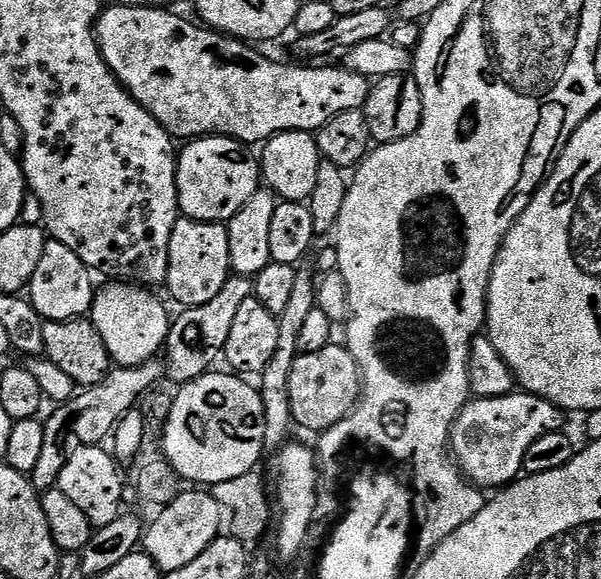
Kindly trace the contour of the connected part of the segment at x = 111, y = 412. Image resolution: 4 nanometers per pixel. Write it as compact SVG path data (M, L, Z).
M153 359L140 366L126 366L124 368L113 368L108 376L104 377L97 385L89 385L83 391L77 392L71 401L65 401L52 413L52 418L44 421L44 434L46 439L42 443L42 455L34 471L30 474L32 486L38 491L57 488L57 481L62 475L62 469L67 463L68 457L76 448L83 445L97 445L107 442L113 429L128 412L139 406L140 401L151 391L155 390L160 380L166 377L166 365L163 360Z

